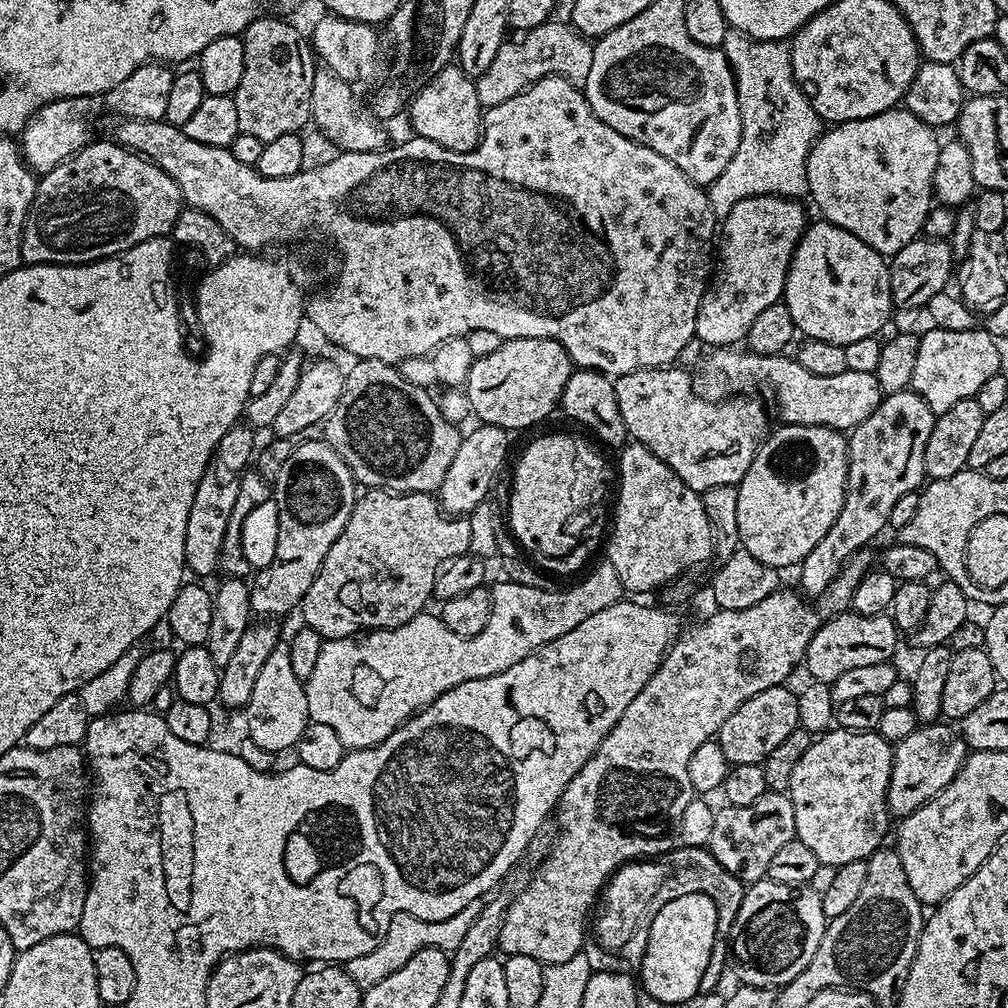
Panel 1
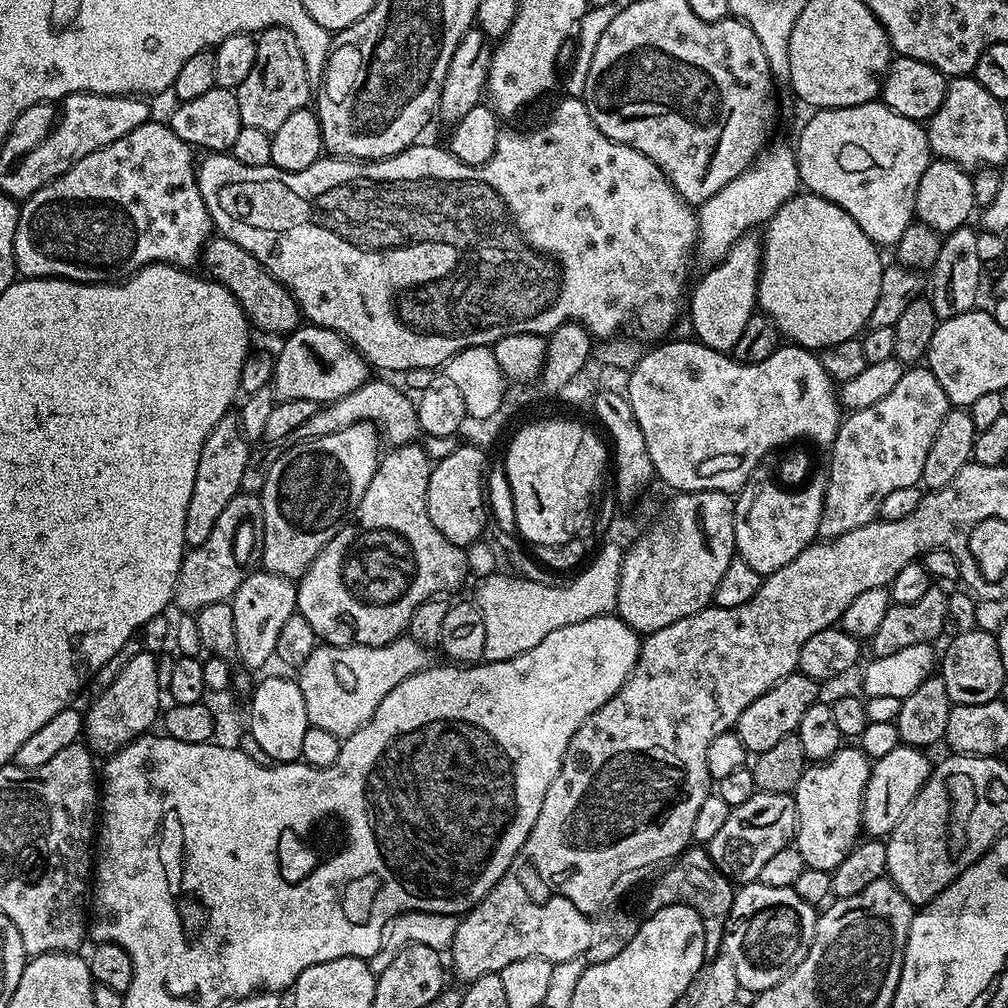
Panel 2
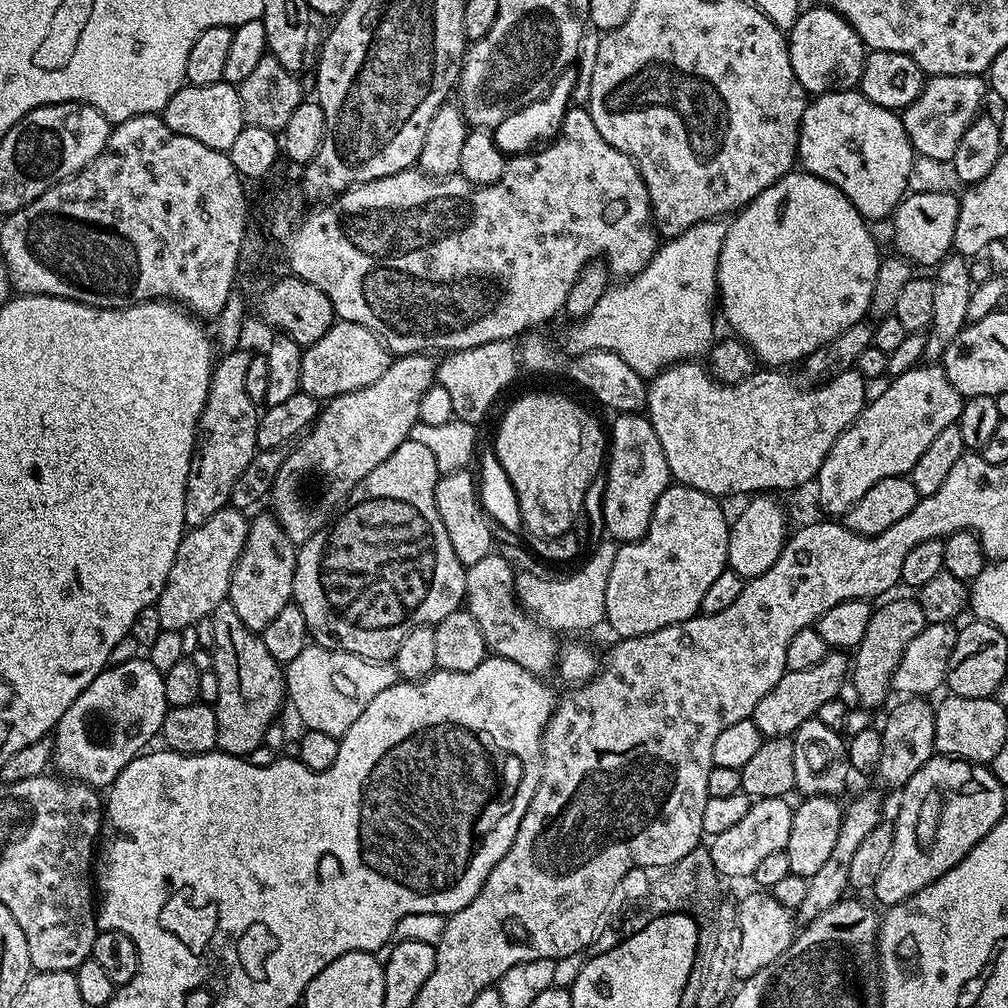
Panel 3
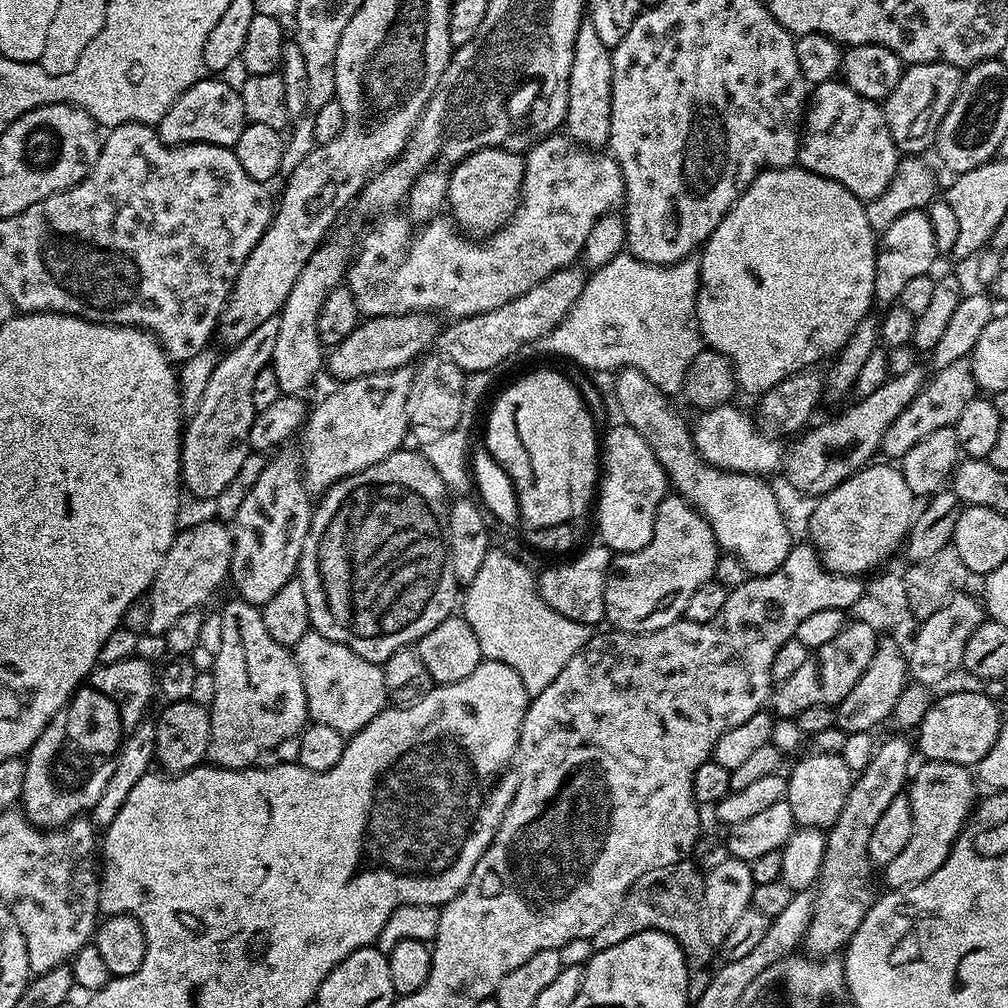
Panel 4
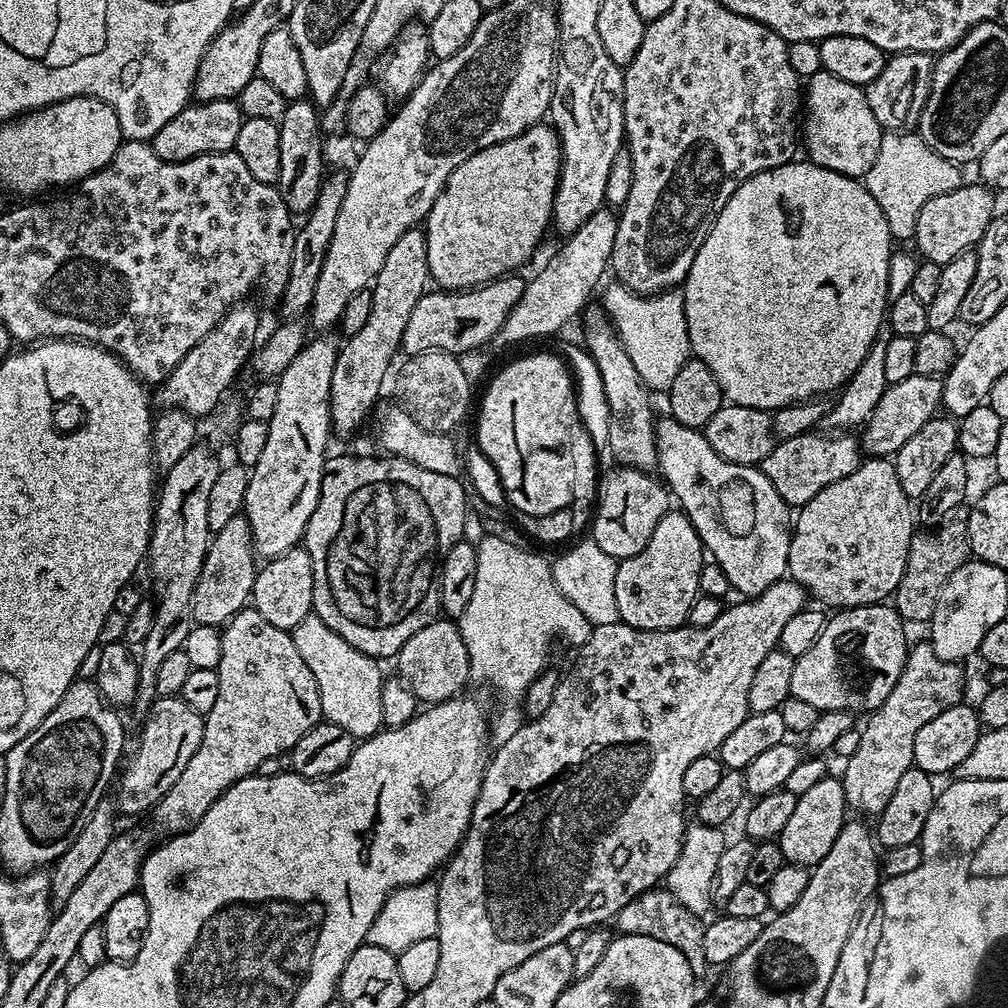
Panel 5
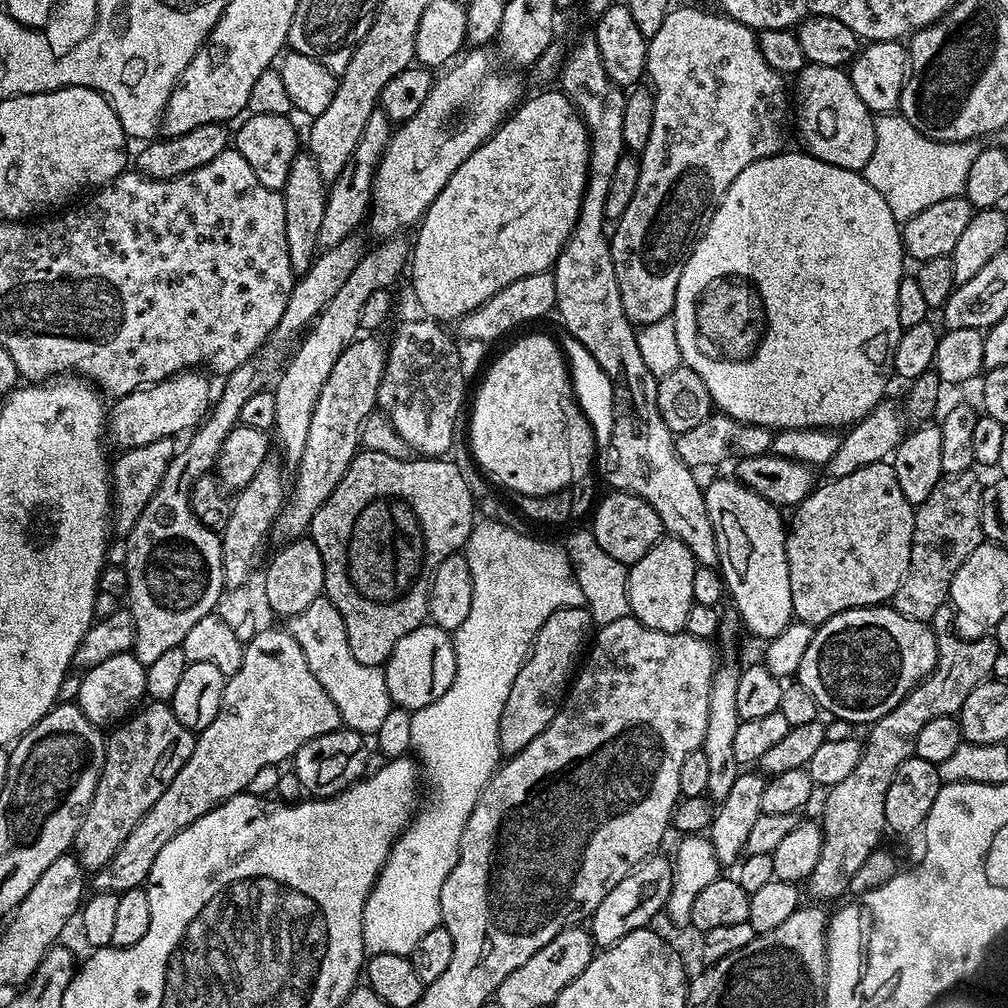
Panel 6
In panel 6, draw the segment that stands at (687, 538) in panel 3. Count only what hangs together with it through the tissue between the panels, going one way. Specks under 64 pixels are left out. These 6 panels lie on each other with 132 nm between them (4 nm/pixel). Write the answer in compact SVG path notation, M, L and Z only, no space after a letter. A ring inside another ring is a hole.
M661 538L646 555L638 558L638 562L628 569L628 593L630 594L630 610L638 622L663 632L682 632L686 626L686 618L690 614L690 606L694 603L694 570L698 567L694 554L686 550L680 540Z

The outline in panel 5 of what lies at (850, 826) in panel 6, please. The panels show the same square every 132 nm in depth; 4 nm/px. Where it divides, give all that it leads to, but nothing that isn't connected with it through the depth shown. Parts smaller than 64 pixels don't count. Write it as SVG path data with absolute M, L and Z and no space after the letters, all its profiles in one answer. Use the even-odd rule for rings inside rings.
M913 643L909 647L906 666L902 668L898 682L894 682L894 690L890 690L890 698L886 698L886 702L882 702L882 706L874 709L865 719L868 721L860 728L858 750L854 750L854 754L847 757L845 764L848 765L844 768L844 776L842 775L844 803L851 811L852 808L856 811L853 813L864 818L869 818L868 816L876 818L879 817L882 810L886 810L886 802L890 802L890 797L898 787L902 774L906 774L906 770L914 767L912 762L914 737L918 735L918 730L922 730L922 726L926 726L926 722L938 718L938 714L942 714L942 710L950 710L950 706L959 704L965 699L964 672L960 668L963 667L957 662L946 662L942 658L938 658L938 654L934 654L931 643Z

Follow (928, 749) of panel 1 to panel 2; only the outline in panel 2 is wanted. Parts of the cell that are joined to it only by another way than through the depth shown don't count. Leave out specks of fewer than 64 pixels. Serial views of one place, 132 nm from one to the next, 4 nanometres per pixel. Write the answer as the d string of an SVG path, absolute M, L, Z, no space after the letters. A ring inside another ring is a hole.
M901 743L900 747L890 750L890 754L871 761L872 769L868 775L860 811L860 826L865 837L886 838L892 833L894 826L898 826L904 812L910 810L914 798L932 773L934 764L933 761L928 761L928 755L925 749Z

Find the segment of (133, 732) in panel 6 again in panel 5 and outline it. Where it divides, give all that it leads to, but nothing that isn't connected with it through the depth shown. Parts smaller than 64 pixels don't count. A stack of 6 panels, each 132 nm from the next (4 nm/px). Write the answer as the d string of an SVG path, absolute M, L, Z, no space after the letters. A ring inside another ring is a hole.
M161 696L152 703L142 728L144 733L141 734L132 757L131 752L127 757L128 765L126 760L115 785L117 788L114 803L121 813L125 812L128 816L155 809L156 803L166 794L166 790L170 790L170 786L178 782L182 770L186 770L186 762L194 758L194 750L198 750L202 742L204 717L190 710L190 706L186 706L186 702L179 696Z

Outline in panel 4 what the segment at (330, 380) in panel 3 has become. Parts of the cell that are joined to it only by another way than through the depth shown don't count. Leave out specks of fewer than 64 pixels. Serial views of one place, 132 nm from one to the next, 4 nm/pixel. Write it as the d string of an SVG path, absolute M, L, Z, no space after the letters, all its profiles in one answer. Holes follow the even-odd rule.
M407 312L401 316L373 316L365 319L353 332L336 348L331 349L326 356L327 371L337 376L337 381L343 382L369 376L375 372L393 372L395 368L409 367L415 356L423 354L427 348L431 349L440 333L441 325L436 324L437 317L431 312Z

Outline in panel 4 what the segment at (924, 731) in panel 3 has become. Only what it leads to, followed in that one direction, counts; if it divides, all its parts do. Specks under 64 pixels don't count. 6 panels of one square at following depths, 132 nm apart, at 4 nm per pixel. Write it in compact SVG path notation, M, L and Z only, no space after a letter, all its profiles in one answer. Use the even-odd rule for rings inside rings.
M892 735L896 736L889 740L881 739L877 743L876 753L870 758L870 766L866 766L866 770L862 770L852 781L852 789L850 794L846 794L838 822L827 829L826 854L815 889L814 914L802 941L803 947L813 957L823 958L839 953L851 940L858 926L862 926L862 918L866 918L873 902L878 899L876 884L872 881L874 866L868 853L870 834L874 834L874 826L878 818L882 818L886 806L890 806L890 802L894 802L894 798L905 791L913 767L912 752L914 756L914 744L909 737L909 741L904 737L907 735Z

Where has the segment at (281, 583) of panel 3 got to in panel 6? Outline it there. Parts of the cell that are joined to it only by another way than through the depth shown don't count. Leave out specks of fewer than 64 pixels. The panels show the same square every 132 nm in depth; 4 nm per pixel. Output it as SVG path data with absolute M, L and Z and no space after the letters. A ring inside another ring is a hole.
M400 234L391 238L384 238L377 243L380 244L377 248L369 247L365 251L358 262L358 266L354 266L354 274L350 274L350 278L346 278L345 284L338 289L338 294L334 294L334 298L330 298L330 302L326 302L326 306L320 311L319 316L312 321L310 327L303 333L302 339L295 345L295 348L297 347L296 353L293 354L292 358L290 356L283 365L282 371L275 381L275 384L277 384L274 384L276 401L278 402L274 440L275 443L276 440L280 443L280 448L284 451L285 456L283 456L283 459L285 461L288 459L289 465L295 466L302 458L302 446L306 446L306 434L310 434L310 418L314 414L318 394L322 394L322 386L326 386L326 378L330 378L330 370L334 370L334 362L338 362L340 355L348 349L348 345L353 340L357 339L358 333L361 331L362 305L370 299L370 294L374 294L374 290L391 289L393 287L392 283L403 272L405 275L410 264L410 244L409 241L404 241L404 238Z

